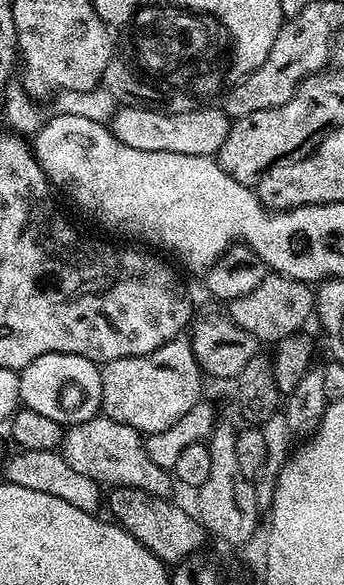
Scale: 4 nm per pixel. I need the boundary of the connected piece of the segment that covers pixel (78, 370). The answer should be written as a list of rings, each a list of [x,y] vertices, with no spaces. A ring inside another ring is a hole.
[[[44,354],[20,371],[20,401],[39,416],[51,416],[62,424],[89,421],[98,416],[101,409],[101,372],[98,363],[74,354]]]

